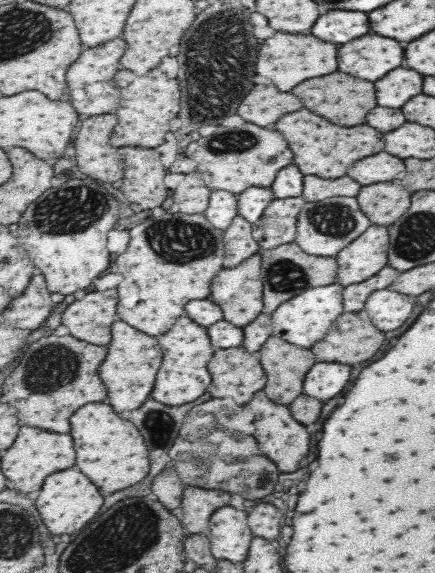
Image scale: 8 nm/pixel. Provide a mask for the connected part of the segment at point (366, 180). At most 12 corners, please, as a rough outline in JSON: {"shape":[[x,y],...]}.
{"shape":[[387,152],[355,162],[349,172],[359,184],[405,176],[405,164]]}

